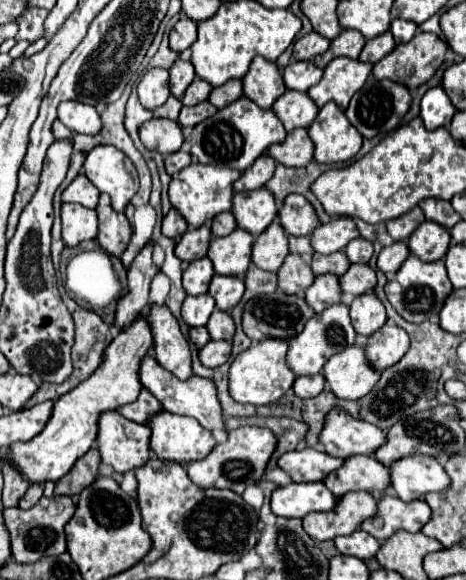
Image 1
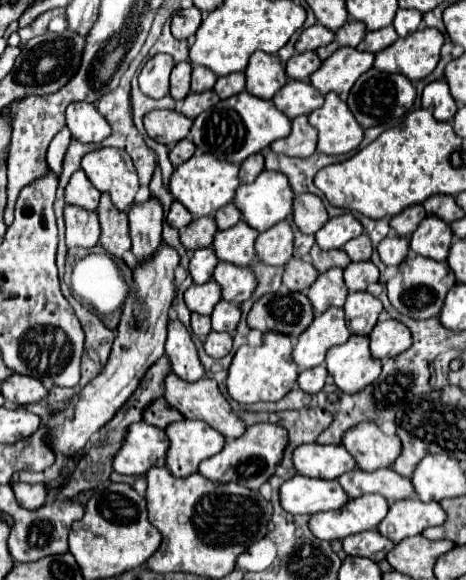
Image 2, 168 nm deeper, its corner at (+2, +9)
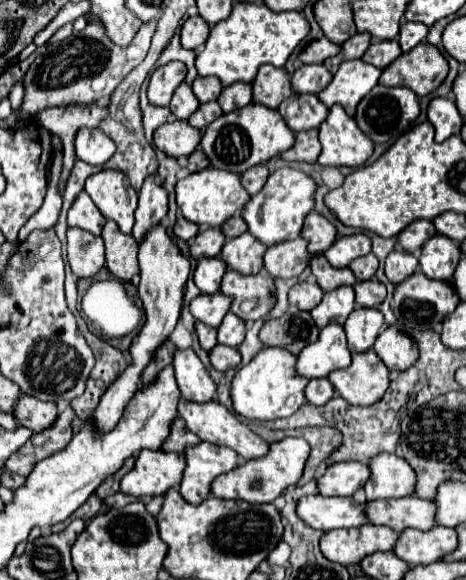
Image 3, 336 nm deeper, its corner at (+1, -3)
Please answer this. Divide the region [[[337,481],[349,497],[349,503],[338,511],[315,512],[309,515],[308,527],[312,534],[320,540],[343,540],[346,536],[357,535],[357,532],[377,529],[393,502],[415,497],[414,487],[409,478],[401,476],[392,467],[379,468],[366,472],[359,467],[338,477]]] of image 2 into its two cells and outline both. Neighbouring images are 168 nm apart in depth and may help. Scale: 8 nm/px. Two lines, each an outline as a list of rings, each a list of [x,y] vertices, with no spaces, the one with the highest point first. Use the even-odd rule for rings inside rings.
[[[356,467],[354,471],[339,476],[337,481],[349,499],[357,499],[362,495],[382,495],[391,505],[395,501],[415,497],[409,478],[394,472],[392,467],[379,468],[373,472]]]
[[[362,495],[349,499],[338,511],[315,512],[309,515],[308,527],[320,540],[343,540],[357,532],[377,529],[389,510],[388,501],[382,495]]]

